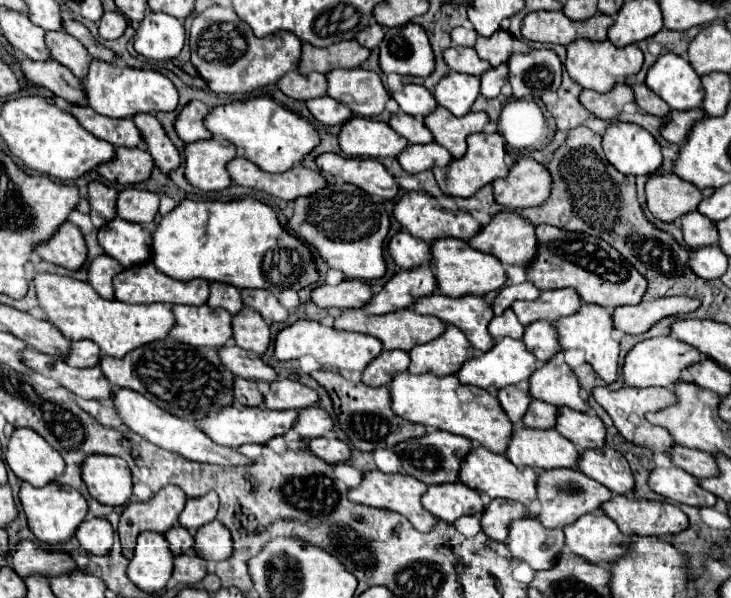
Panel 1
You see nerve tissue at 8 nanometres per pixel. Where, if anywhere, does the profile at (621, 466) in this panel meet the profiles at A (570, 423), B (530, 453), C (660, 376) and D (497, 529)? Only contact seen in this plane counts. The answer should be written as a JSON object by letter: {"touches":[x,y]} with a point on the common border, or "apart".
{"A":{"touches":[593,448]},"B":{"touches":[578,457]},"C":"apart","D":"apart"}

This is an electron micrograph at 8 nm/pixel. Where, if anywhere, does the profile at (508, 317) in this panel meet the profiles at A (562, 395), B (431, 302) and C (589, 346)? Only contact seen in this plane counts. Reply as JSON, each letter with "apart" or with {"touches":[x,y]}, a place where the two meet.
{"A":"apart","B":{"touches":[488,330]},"C":"apart"}

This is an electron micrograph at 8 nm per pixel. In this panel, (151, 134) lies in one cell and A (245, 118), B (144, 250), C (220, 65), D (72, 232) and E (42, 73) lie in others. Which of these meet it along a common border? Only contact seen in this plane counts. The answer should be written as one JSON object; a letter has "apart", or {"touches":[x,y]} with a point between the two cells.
{"A":"apart","B":"apart","C":"apart","D":"apart","E":"apart"}

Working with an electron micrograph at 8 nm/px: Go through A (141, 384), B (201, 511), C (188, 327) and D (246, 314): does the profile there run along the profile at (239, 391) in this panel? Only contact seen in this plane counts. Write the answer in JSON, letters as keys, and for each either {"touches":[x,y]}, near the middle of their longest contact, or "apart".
{"A":{"touches":[231,390]},"B":"apart","C":"apart","D":"apart"}

